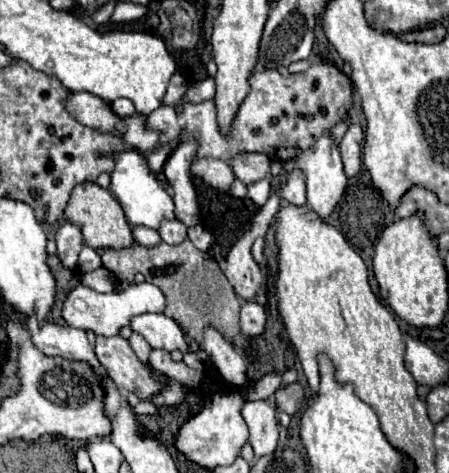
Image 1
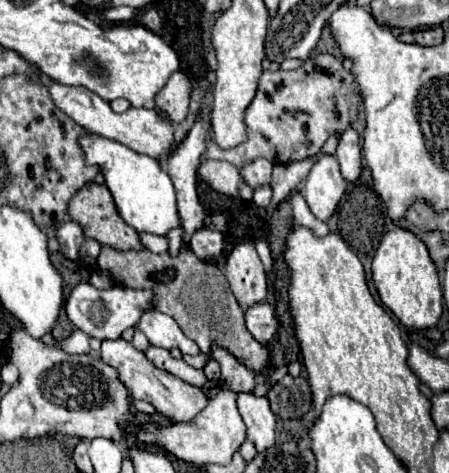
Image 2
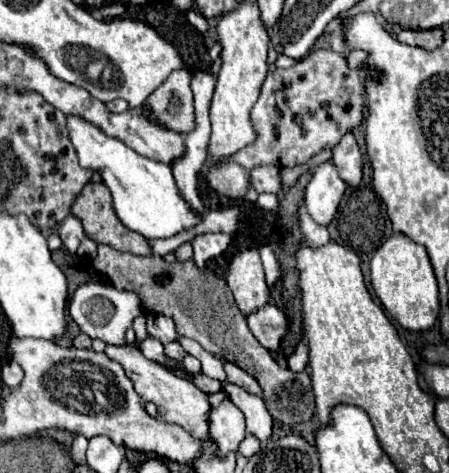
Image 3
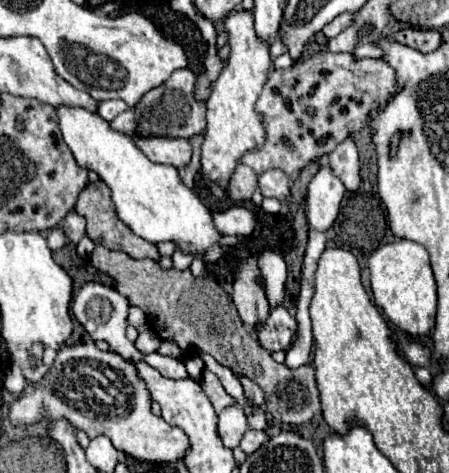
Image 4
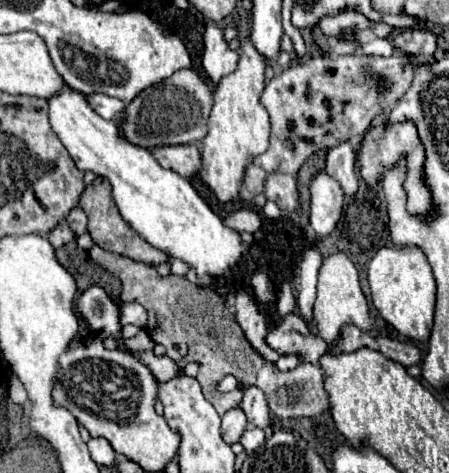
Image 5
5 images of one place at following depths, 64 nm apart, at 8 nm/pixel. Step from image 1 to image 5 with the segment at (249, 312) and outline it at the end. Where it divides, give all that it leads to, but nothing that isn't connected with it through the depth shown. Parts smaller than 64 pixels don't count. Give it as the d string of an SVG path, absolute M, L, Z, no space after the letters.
M286 314L284 318L274 318L264 340L270 348L274 348L282 356L298 354L302 362L312 364L316 364L318 358L330 350L320 336L310 334L310 328L298 314Z

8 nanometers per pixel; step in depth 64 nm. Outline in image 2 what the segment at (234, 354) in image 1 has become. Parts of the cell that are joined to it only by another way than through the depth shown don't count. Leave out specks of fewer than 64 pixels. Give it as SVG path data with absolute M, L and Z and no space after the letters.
M212 344L210 358L220 364L224 388L234 392L250 392L254 388L256 376L244 364L240 364L240 360L236 360L236 356L232 356L226 348Z

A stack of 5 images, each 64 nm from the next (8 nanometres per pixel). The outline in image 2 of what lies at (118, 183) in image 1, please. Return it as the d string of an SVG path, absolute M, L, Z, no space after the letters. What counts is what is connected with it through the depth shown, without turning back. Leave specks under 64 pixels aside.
M88 134L80 138L88 164L98 164L106 176L106 186L114 196L116 208L124 222L138 232L150 232L164 236L170 228L180 226L180 216L176 208L176 194L170 176L160 168L158 160L138 154L116 140L102 138L98 134Z

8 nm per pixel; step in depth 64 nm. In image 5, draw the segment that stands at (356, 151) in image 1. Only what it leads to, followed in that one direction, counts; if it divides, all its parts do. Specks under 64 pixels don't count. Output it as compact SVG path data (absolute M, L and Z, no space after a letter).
M342 142L336 148L330 148L326 154L326 172L340 182L348 196L354 196L358 190L356 174L356 150L350 142Z

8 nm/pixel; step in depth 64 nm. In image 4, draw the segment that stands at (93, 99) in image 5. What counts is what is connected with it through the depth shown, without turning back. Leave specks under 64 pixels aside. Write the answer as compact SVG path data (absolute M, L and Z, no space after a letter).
M102 100L98 106L98 114L104 120L112 120L114 116L118 116L120 112L124 112L128 106L122 100Z

